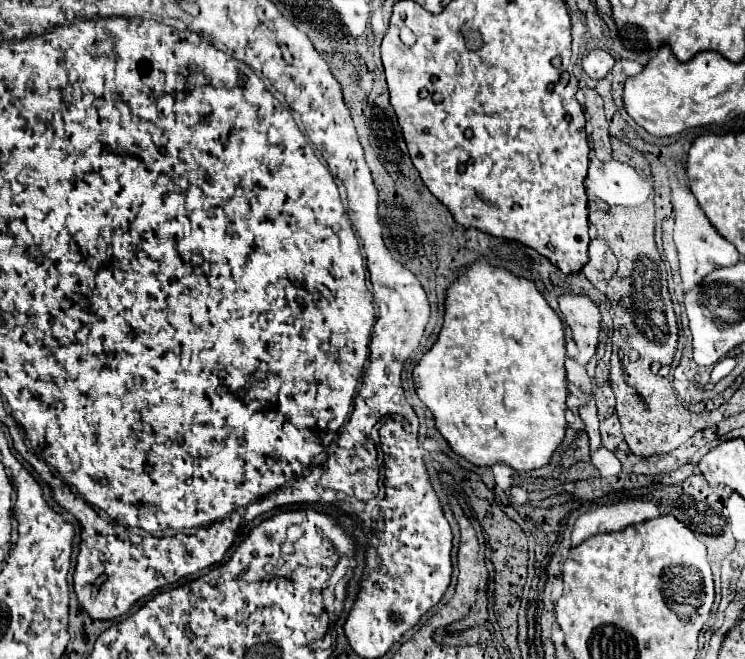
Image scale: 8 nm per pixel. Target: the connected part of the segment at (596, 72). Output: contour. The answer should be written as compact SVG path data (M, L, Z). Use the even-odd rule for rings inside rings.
M601 49L589 51L581 61L585 73L591 79L603 79L613 69L613 63L615 63L615 59L607 51L601 51Z

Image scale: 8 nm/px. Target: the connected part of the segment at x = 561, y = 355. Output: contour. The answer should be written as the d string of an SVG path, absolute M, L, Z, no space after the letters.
M479 257L449 285L443 327L435 345L413 371L415 391L433 411L435 425L451 449L473 465L507 463L515 471L543 467L565 435L565 337L559 315L525 277L493 267Z

